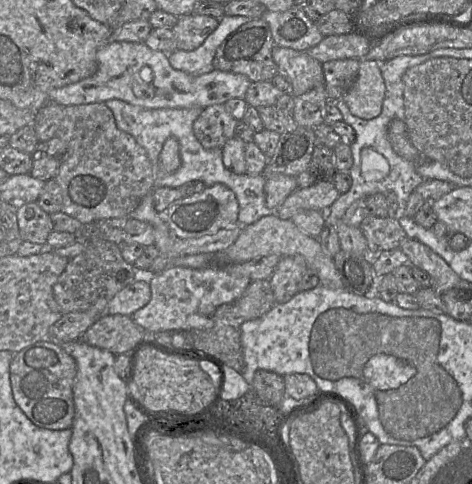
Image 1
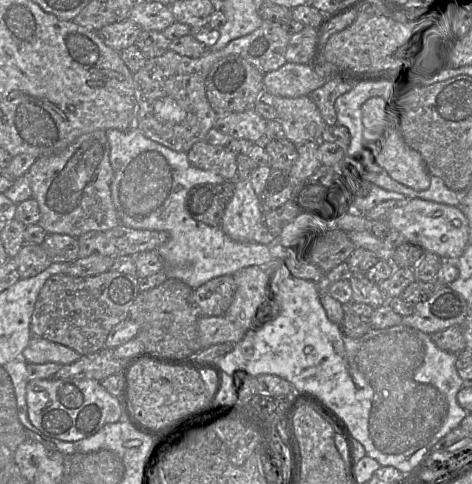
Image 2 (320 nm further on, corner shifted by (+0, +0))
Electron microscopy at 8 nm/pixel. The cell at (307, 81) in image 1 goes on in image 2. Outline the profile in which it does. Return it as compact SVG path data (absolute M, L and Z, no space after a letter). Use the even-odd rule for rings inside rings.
M264 91L260 95L259 101L275 108L285 138L296 146L306 142L321 141L327 124L309 95L287 98Z

